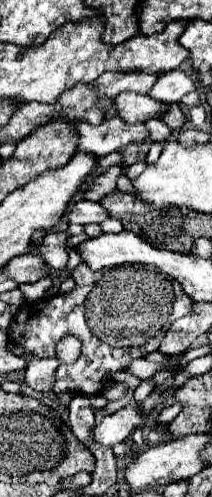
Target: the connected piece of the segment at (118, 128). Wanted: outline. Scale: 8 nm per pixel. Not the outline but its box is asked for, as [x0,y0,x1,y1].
[75,116,149,156]

